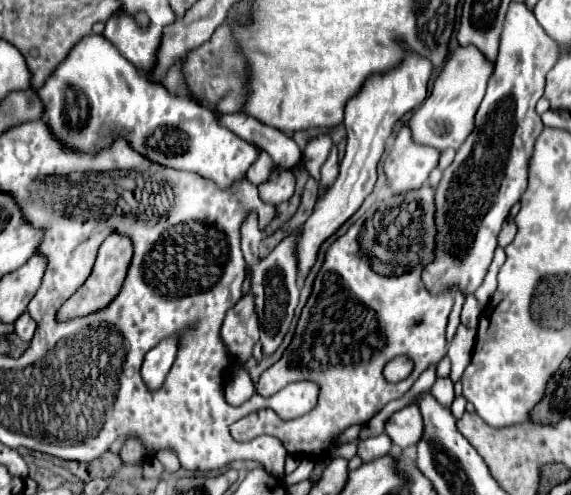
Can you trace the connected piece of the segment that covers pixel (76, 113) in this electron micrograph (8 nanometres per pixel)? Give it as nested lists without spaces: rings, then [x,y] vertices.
[[[96,33],[82,37],[72,47],[66,59],[38,89],[38,95],[44,101],[44,109],[46,109],[44,121],[50,125],[54,135],[58,135],[58,139],[70,145],[72,149],[78,149],[84,153],[98,151],[102,145],[110,141],[116,129],[120,129],[120,135],[128,139],[130,145],[140,155],[178,171],[192,171],[192,173],[204,175],[206,179],[212,179],[218,187],[230,187],[232,181],[242,179],[248,167],[258,157],[258,147],[242,141],[238,135],[226,129],[212,111],[208,111],[206,107],[200,107],[192,99],[184,99],[170,93],[164,85],[156,85],[144,79],[140,71],[132,63],[128,63],[128,59],[124,59],[108,39]]]

